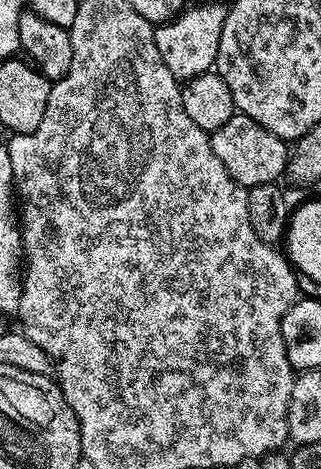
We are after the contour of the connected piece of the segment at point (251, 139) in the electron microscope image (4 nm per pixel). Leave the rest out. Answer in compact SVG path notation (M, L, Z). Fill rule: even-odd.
M234 114L230 122L226 122L226 126L218 126L218 130L210 134L210 139L214 154L218 154L218 162L222 162L230 178L234 178L234 182L244 188L275 184L281 179L279 176L285 175L290 155L289 145L254 118Z

